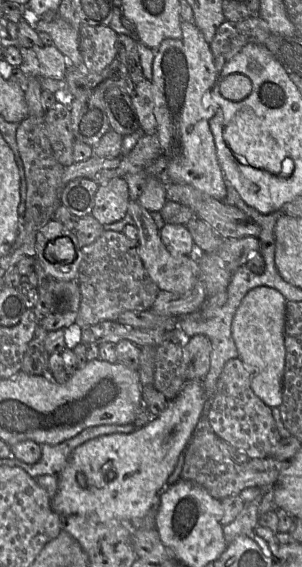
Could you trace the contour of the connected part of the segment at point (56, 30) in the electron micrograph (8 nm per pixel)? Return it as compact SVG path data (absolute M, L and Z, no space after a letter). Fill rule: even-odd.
M59 16L51 21L39 19L37 29L50 35L54 46L65 56L70 68L83 68L79 30Z

